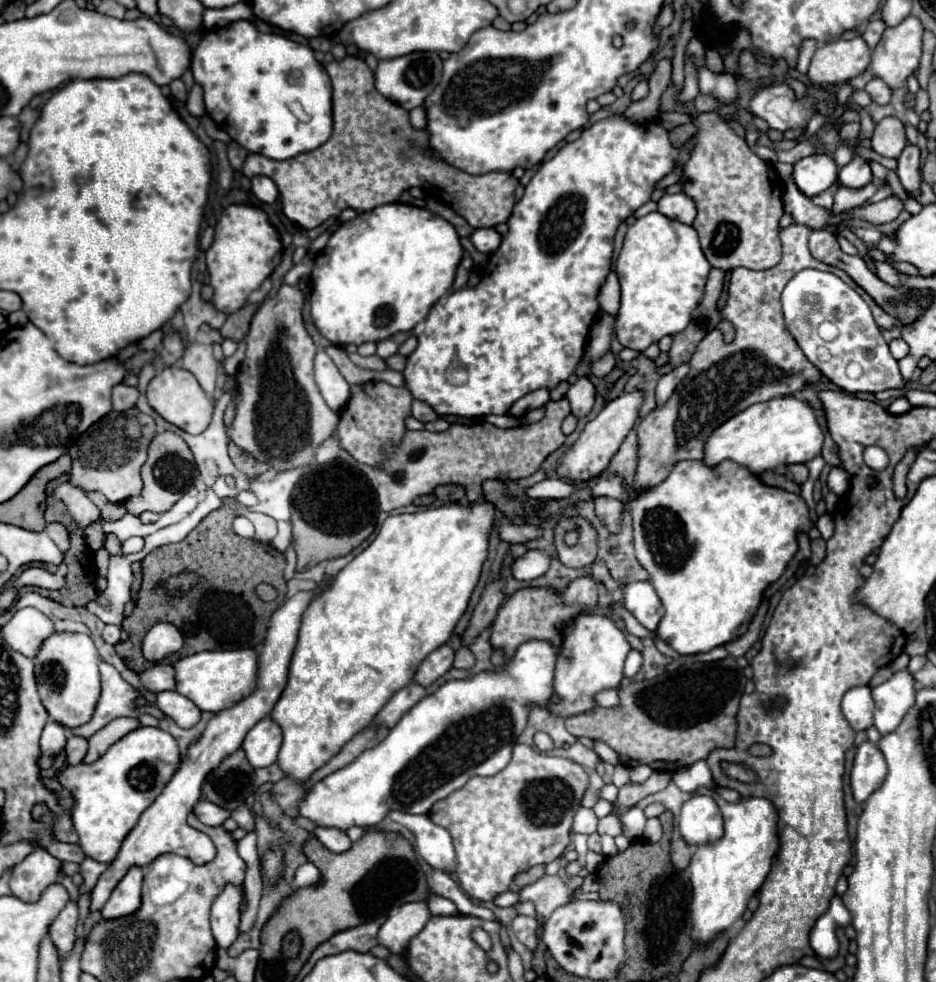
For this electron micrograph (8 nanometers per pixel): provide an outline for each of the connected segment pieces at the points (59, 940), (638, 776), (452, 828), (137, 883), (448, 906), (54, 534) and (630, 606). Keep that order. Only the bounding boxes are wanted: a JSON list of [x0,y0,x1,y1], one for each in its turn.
[[50,902,78,956],[630,764,652,782],[430,744,588,902],[102,866,142,918],[428,894,458,916],[46,522,70,550],[622,580,664,630]]

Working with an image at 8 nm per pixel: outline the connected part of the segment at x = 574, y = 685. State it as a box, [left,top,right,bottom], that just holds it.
[548,612,630,718]

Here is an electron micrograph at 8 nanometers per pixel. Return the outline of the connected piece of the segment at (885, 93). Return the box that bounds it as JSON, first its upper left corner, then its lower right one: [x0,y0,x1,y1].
[866,78,892,104]

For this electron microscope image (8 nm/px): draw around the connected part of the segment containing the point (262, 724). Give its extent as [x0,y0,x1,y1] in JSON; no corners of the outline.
[242,718,282,768]

